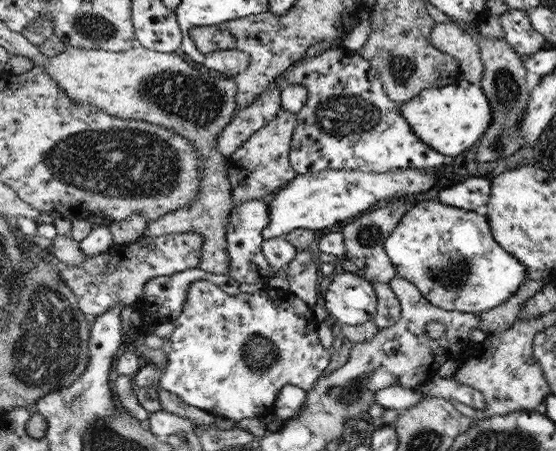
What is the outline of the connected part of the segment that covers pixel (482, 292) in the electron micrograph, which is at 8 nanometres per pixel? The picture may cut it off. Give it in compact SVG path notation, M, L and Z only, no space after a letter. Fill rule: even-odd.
M427 197L425 200L415 203L409 211L405 212L405 215L401 217L401 220L395 225L395 228L389 233L389 236L384 239L384 249L385 253L389 255L391 263L395 269L397 269L397 276L404 278L405 280L413 283L415 288L421 292L421 294L431 303L433 306L442 308L446 311L469 311L469 312L485 312L491 308L495 308L497 305L501 304L505 300L509 300L515 292L517 292L521 286L524 286L527 281L525 276L527 276L527 267L515 259L513 255L501 248L501 245L495 241L493 238L493 233L491 232L491 225L489 225L489 219L487 219L486 214L481 214L471 210L465 210L457 208L455 206L447 205L441 203L441 201L435 199L434 197Z

